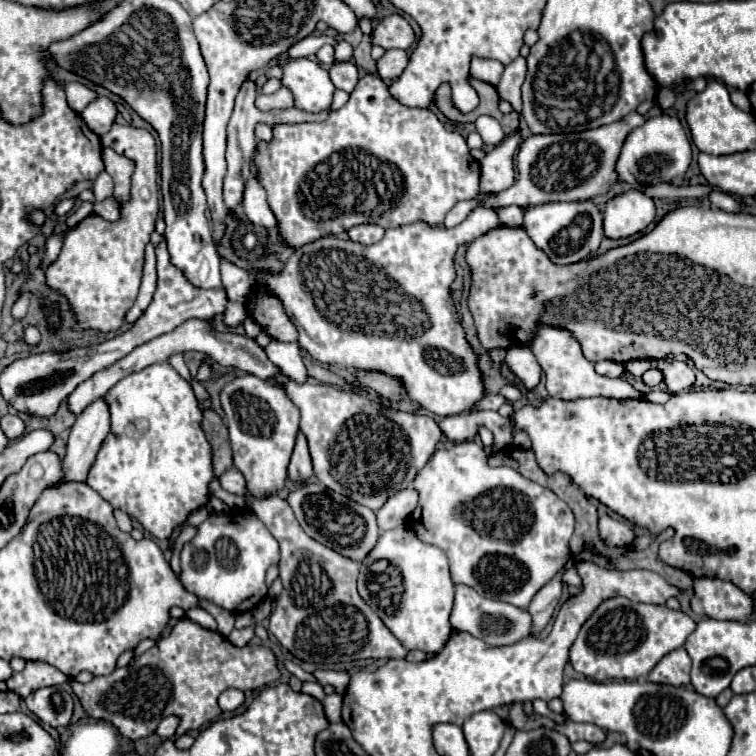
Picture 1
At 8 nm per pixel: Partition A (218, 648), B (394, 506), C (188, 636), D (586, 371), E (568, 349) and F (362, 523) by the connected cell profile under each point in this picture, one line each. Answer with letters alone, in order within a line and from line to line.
A C
B
D E
F

